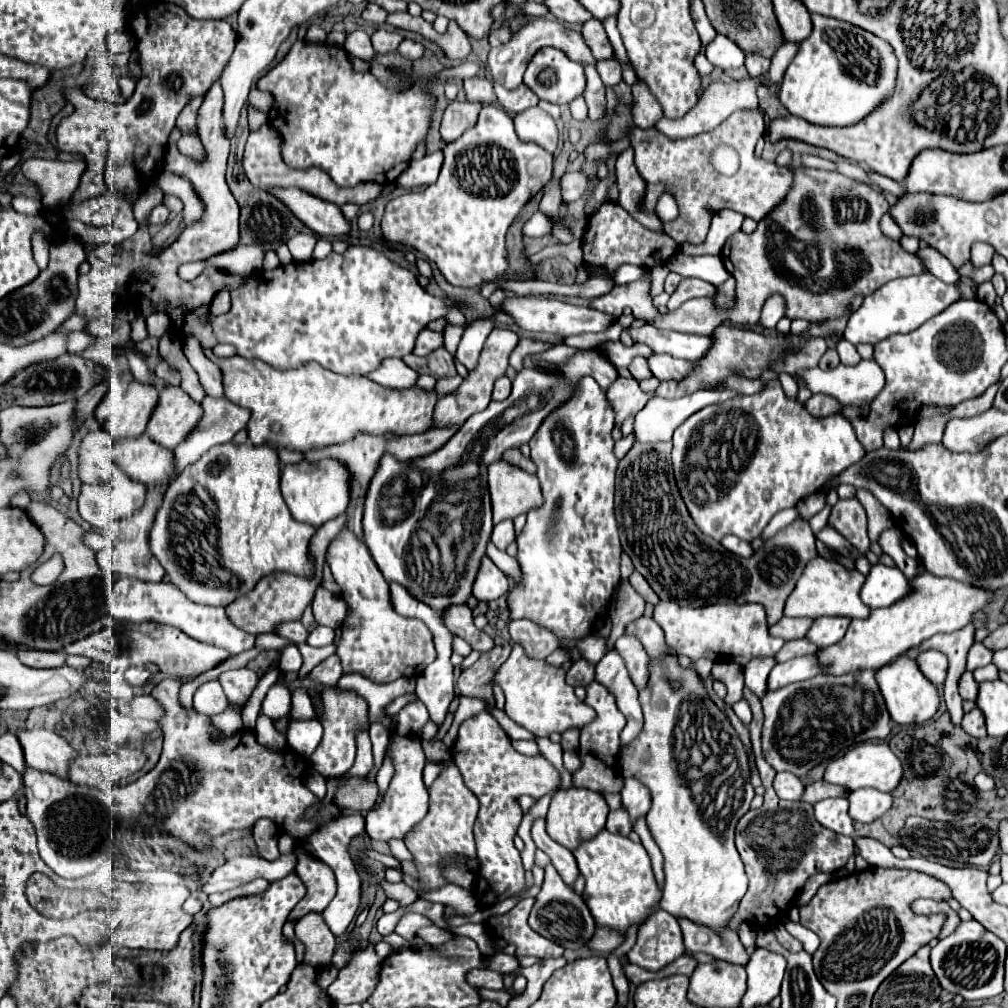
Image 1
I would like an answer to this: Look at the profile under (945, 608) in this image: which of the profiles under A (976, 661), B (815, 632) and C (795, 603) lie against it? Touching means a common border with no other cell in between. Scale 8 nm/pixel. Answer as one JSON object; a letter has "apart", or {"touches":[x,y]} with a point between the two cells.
{"A":"apart","B":{"touches":[839,640]},"C":{"touches":[862,618]}}

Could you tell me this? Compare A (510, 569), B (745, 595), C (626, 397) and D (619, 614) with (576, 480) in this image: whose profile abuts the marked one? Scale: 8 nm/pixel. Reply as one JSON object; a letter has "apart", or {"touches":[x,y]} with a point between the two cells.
{"A":{"touches":[517,567]},"B":{"touches":[613,507]},"C":{"touches":[610,406]},"D":{"touches":[612,597]}}

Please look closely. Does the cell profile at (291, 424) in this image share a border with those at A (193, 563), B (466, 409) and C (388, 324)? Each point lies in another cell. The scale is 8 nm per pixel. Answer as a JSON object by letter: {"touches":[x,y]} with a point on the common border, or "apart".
{"A":{"touches":[262,443]},"B":{"touches":[433,412]},"C":{"touches":[299,366]}}

